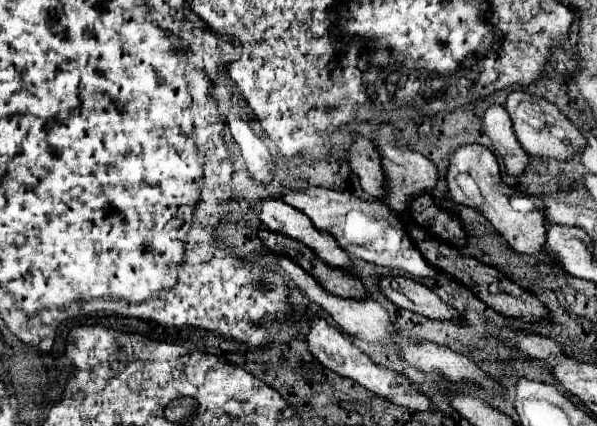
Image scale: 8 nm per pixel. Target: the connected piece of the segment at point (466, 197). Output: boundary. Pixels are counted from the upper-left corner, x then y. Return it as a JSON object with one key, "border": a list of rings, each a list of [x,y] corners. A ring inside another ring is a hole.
{"border":[[[482,145],[456,147],[450,157],[446,185],[448,185],[450,195],[446,195],[444,199],[478,209],[494,225],[494,229],[500,231],[500,235],[512,245],[512,249],[516,249],[520,253],[536,255],[542,261],[554,265],[552,259],[548,259],[548,255],[544,255],[540,251],[540,243],[544,243],[544,221],[546,221],[542,215],[542,209],[536,207],[534,211],[528,211],[528,213],[520,213],[520,211],[512,209],[508,199],[510,199],[510,195],[514,195],[514,189],[510,189],[506,183],[502,183],[498,161],[490,149],[486,149]]]}

